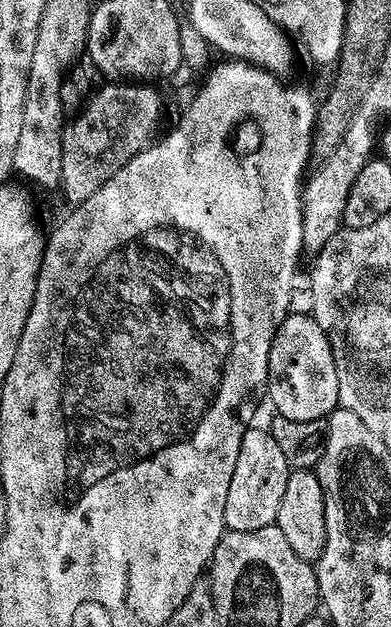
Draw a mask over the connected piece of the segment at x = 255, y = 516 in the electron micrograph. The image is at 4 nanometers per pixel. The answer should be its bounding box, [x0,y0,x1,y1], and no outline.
[224,428,291,531]

